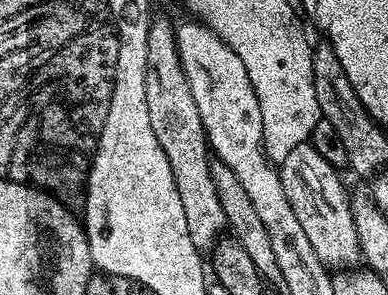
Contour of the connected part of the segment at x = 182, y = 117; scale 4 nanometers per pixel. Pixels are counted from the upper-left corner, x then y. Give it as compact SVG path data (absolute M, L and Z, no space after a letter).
M155 20L148 25L146 42L146 110L150 110L154 138L158 138L158 146L162 146L170 162L174 186L178 186L178 198L182 198L182 210L186 214L190 238L200 253L208 254L216 246L214 236L225 235L228 219L222 210L222 202L218 202L218 190L210 174L213 161L210 159L208 139L180 64L176 29L173 22Z

